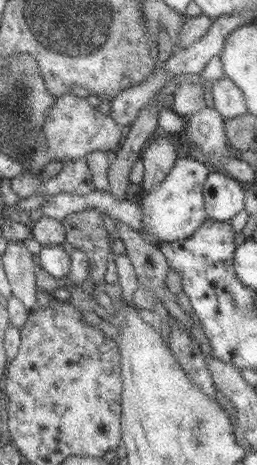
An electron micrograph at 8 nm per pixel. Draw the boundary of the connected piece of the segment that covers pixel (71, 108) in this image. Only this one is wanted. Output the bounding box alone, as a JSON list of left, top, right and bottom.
[30,94,124,175]

